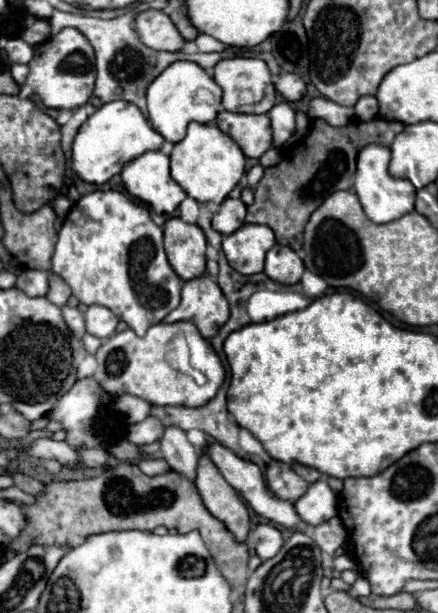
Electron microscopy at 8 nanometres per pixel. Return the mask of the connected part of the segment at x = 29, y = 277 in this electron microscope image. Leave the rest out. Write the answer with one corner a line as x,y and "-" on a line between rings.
26,269
18,275
16,287
22,289
30,297
42,297
42,295
48,293
48,273

